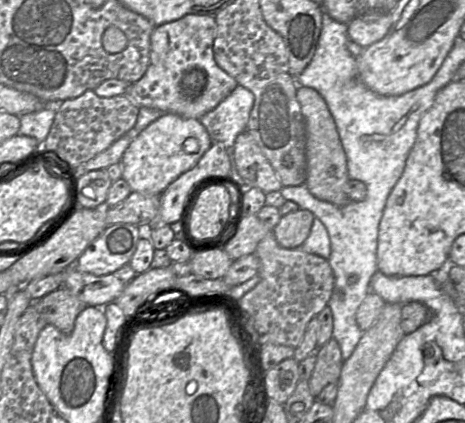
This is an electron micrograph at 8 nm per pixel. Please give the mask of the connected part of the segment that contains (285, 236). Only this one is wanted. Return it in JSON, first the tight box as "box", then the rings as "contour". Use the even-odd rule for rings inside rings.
{"box":[273,209,314,249],"contour":[[[298,209],[282,216],[273,229],[279,246],[286,249],[299,248],[308,238],[314,219],[314,214],[304,209]]]}

